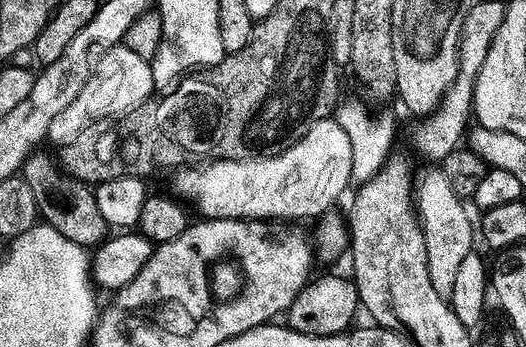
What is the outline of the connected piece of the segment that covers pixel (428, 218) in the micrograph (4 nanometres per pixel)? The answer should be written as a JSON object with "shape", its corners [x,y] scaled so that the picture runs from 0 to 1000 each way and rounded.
{"shape":[[[840,493],[817,499],[791,545],[791,611],[802,640],[802,663],[810,680],[814,712],[814,787],[821,793],[821,827],[829,827],[829,850],[850,862],[875,833],[882,798],[886,749],[903,726],[905,648],[894,640],[886,617],[880,571],[871,568],[856,536],[852,513]]]}

